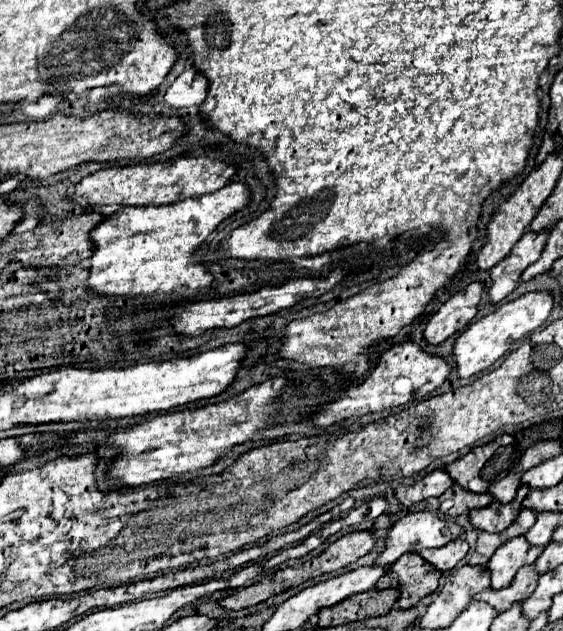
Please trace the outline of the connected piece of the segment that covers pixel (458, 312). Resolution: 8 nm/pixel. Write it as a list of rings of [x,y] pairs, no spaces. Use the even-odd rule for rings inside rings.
[[[473,282],[465,290],[453,294],[445,304],[441,304],[435,316],[431,316],[431,320],[423,330],[423,338],[433,346],[439,346],[451,334],[463,330],[477,314],[481,292],[483,292],[483,284]]]

